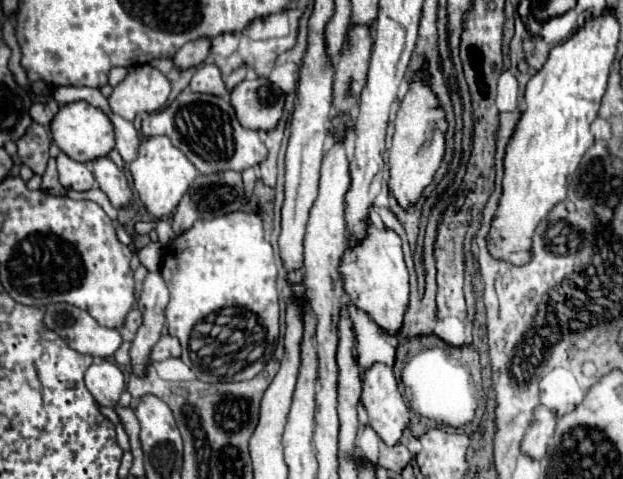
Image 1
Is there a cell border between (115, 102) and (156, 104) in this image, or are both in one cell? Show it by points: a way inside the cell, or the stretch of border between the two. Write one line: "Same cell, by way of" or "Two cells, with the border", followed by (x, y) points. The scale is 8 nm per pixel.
Same cell, by way of (118, 96)

